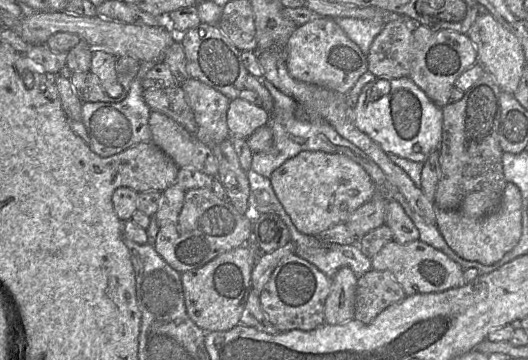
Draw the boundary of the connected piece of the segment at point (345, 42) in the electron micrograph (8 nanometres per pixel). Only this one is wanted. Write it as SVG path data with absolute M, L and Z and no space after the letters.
M321 17L298 26L288 40L285 60L289 74L296 80L348 94L359 78L368 71L367 57L335 22Z

